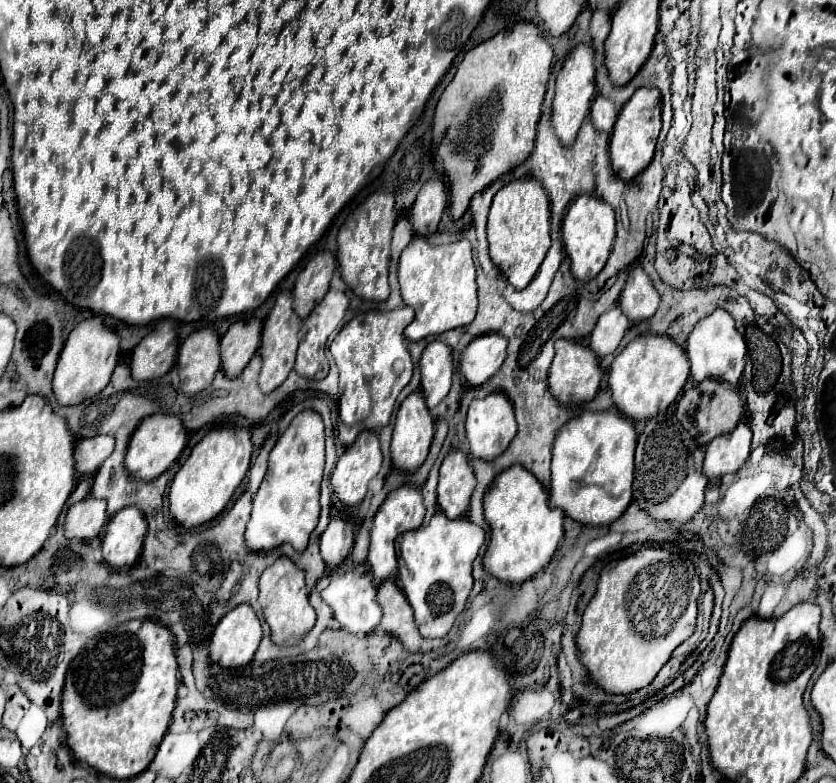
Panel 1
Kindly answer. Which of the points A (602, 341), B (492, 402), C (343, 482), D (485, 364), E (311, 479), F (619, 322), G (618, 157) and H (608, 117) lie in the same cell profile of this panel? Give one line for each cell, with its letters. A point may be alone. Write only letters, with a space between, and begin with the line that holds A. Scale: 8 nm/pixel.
A F
B
C
D
E
G
H

